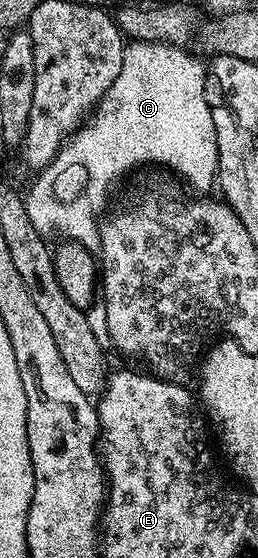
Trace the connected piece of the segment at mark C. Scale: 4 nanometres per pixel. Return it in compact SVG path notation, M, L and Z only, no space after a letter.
M133 41L126 46L123 69L119 69L119 77L115 77L111 89L107 89L88 122L34 178L37 180L30 185L29 195L27 191L24 196L27 217L31 217L31 225L35 225L37 231L65 231L66 240L92 248L99 239L99 220L106 210L109 190L132 167L137 167L140 163L162 163L163 166L178 171L197 190L194 192L209 193L212 192L209 191L212 187L214 190L217 183L217 138L205 96L207 67L200 61L202 62L196 54L190 53L186 48L172 47L169 43Z

